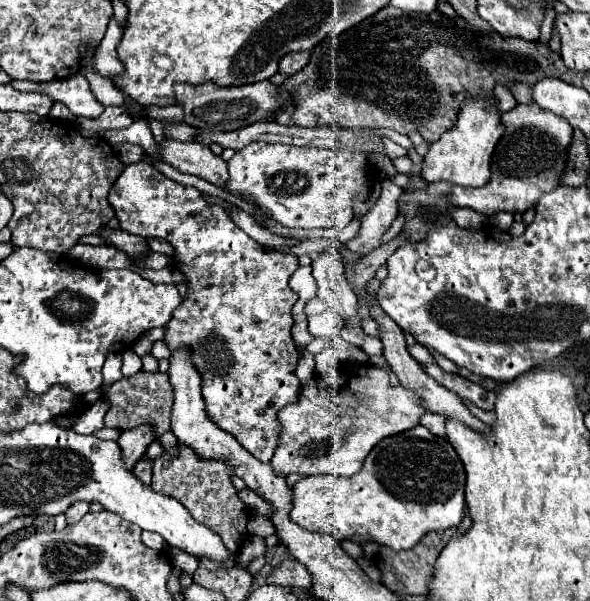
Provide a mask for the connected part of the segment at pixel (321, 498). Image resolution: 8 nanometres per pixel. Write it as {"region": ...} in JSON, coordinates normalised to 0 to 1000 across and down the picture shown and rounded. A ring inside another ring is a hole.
{"region":[[[705,707],[695,717],[685,717],[644,734],[627,750],[624,774],[597,794],[529,790],[529,794],[508,797],[495,810],[498,834],[495,834],[492,864],[522,884],[556,887],[569,900],[583,900],[583,897],[634,900],[668,917],[698,913],[725,884],[763,880],[783,867],[786,847],[790,847],[786,800],[790,800],[786,777],[769,744],[753,727],[739,727],[722,710]]]}

